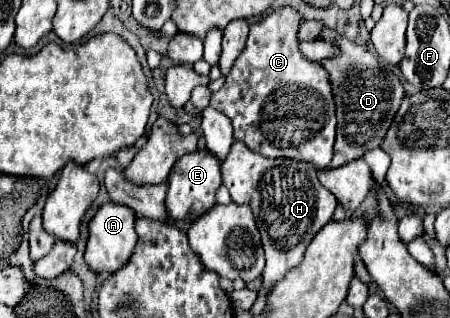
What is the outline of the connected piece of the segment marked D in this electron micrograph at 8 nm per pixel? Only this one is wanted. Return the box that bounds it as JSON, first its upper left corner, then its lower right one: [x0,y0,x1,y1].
[319,28,405,168]

